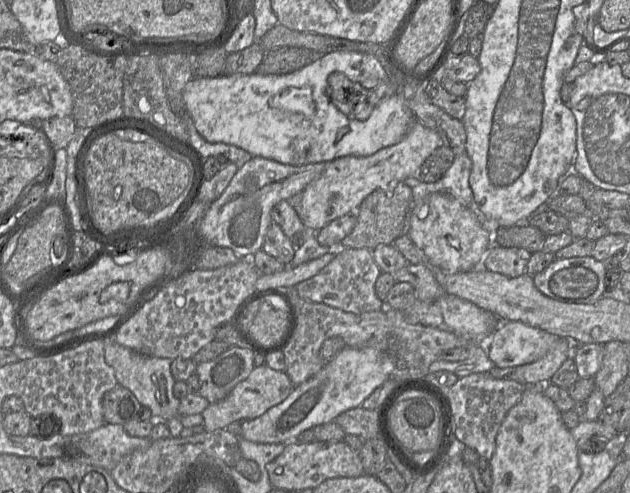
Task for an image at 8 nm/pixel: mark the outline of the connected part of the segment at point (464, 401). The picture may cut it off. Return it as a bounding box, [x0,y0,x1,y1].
[446,373,525,461]

